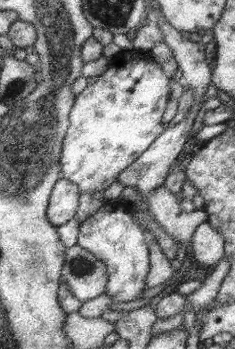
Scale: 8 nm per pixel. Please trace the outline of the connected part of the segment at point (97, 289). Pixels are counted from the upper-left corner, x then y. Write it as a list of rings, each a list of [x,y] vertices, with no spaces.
[[[78,245],[66,249],[61,283],[66,283],[78,301],[88,302],[106,292],[109,273],[101,259]]]

